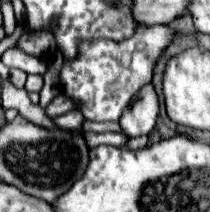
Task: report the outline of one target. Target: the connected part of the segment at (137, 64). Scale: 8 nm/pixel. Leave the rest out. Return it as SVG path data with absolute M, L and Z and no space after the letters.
M150 25L140 27L140 31L136 31L132 39L124 39L124 43L108 43L108 39L84 43L80 59L74 59L72 63L64 59L62 69L58 71L60 87L88 121L118 121L136 91L152 81L154 65L176 37L178 31L172 25Z

